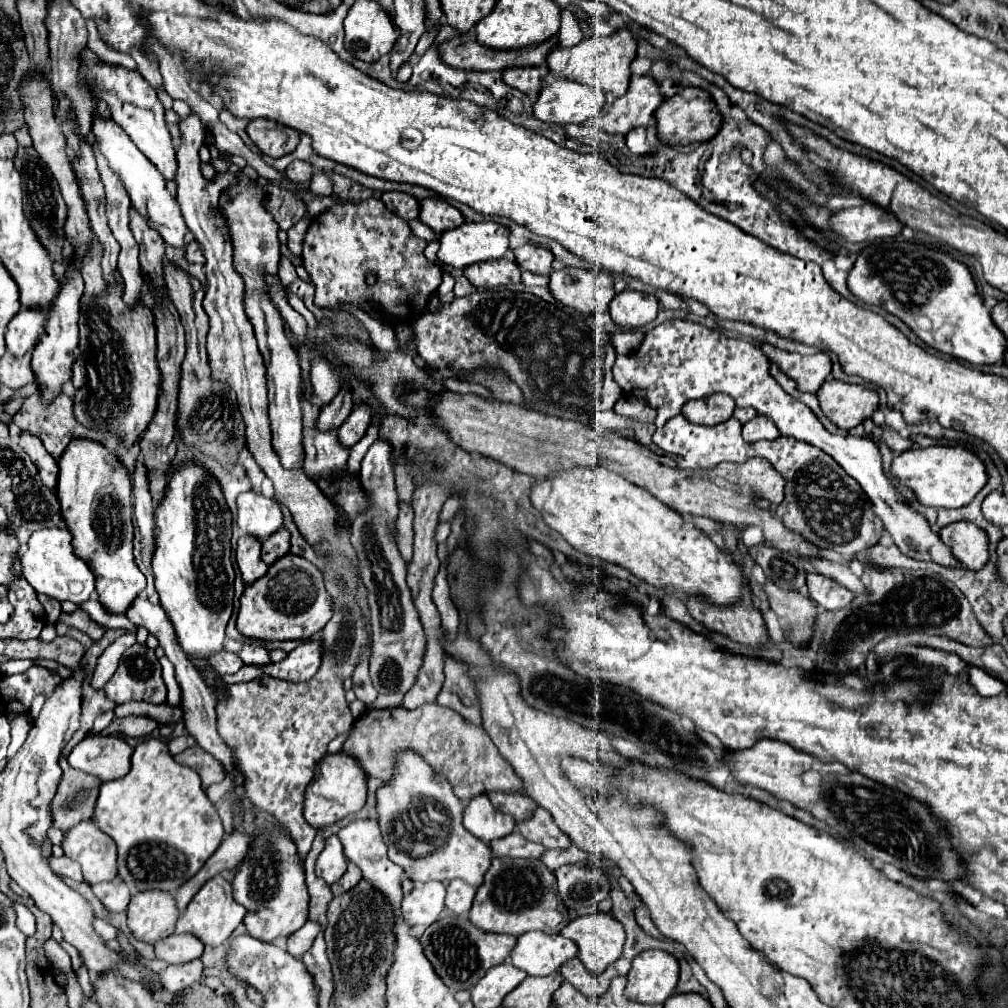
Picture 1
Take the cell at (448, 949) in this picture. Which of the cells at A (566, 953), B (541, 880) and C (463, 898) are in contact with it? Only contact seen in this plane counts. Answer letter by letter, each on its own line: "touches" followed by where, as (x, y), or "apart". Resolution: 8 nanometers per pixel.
A: touches (513, 948)
B: touches (487, 931)
C: touches (459, 915)

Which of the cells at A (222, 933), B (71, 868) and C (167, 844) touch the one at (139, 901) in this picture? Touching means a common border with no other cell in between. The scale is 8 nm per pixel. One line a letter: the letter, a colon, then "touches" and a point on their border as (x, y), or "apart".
A: touches (176, 922)
B: apart
C: touches (154, 889)

